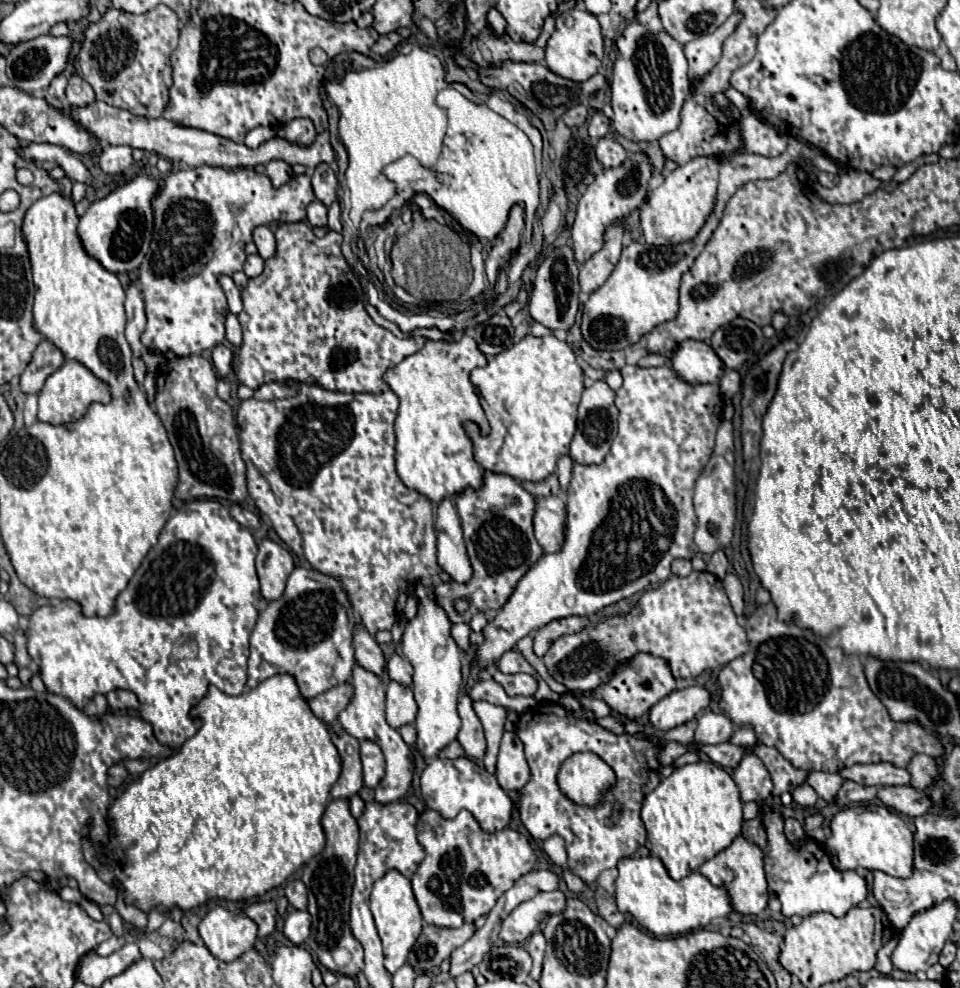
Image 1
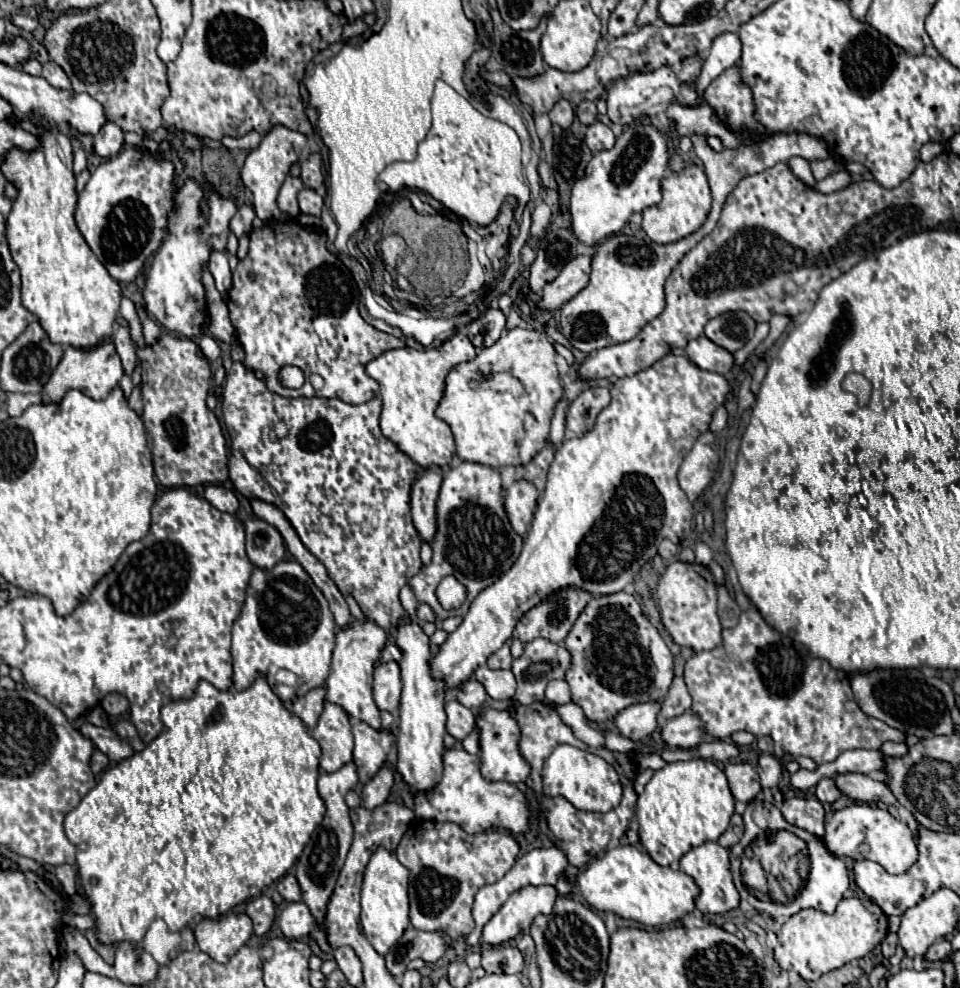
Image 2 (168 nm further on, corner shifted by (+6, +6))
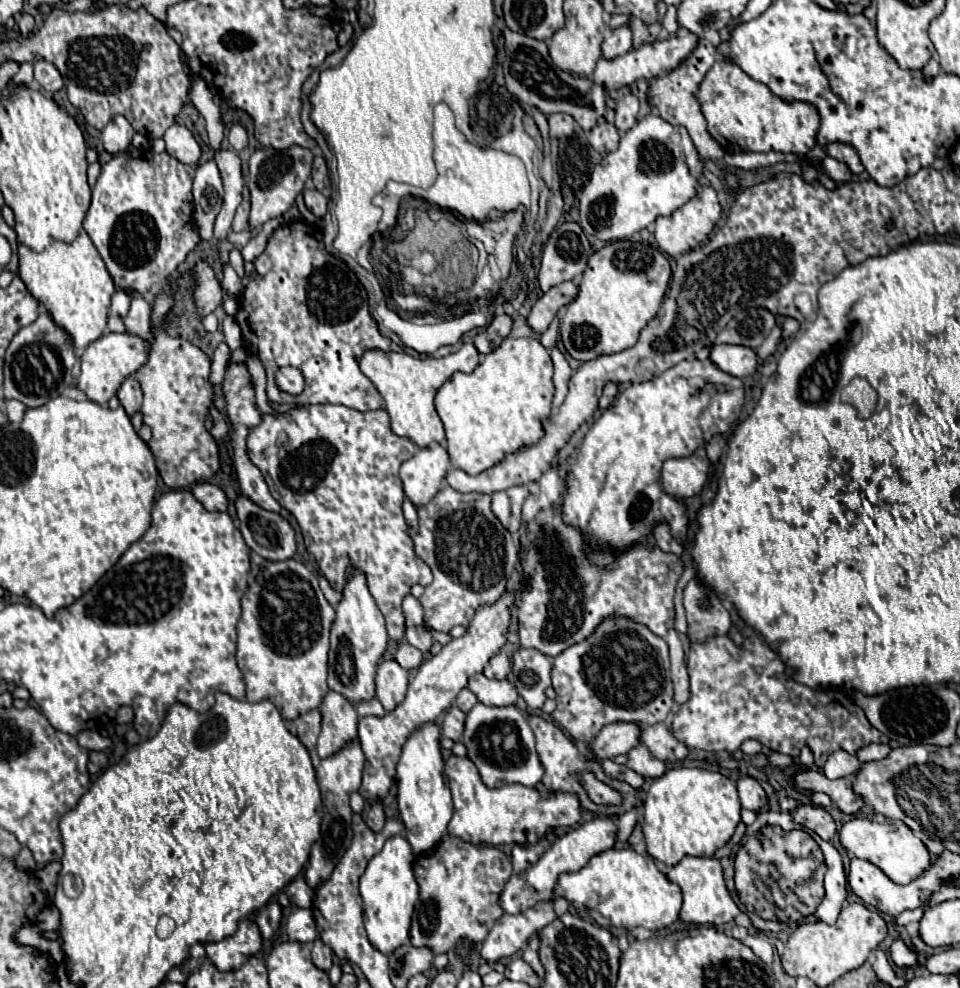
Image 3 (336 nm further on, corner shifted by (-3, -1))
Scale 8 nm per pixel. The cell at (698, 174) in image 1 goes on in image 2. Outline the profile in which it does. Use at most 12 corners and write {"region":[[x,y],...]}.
{"region":[[704,165],[662,179],[662,201],[642,211],[654,243],[694,233],[710,211]]}

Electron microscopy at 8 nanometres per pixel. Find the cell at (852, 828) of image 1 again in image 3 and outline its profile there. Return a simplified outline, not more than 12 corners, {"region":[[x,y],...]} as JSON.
{"region":[[853,818],[841,844],[909,884],[929,866],[925,844],[905,824]]}

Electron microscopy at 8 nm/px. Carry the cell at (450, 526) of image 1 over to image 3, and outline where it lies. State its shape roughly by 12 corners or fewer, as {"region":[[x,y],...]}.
{"region":[[441,444],[419,448],[403,462],[405,496],[427,504],[449,466]]}

